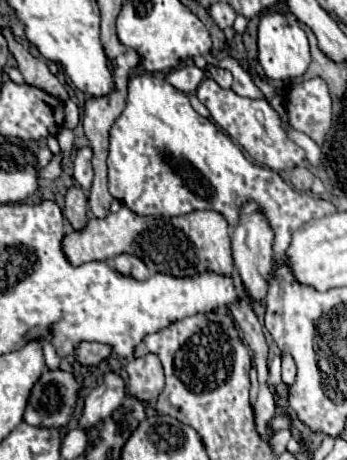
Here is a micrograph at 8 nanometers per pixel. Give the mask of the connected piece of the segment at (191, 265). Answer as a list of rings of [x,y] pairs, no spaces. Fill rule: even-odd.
[[[126,207],[120,213],[110,213],[104,219],[88,217],[82,231],[70,231],[62,241],[64,255],[72,265],[82,265],[88,261],[110,261],[120,253],[132,253],[140,257],[152,269],[152,273],[172,273],[174,277],[192,277],[212,269],[212,273],[224,273],[232,277],[232,251],[226,219],[216,211],[192,211],[180,217],[140,217]]]

